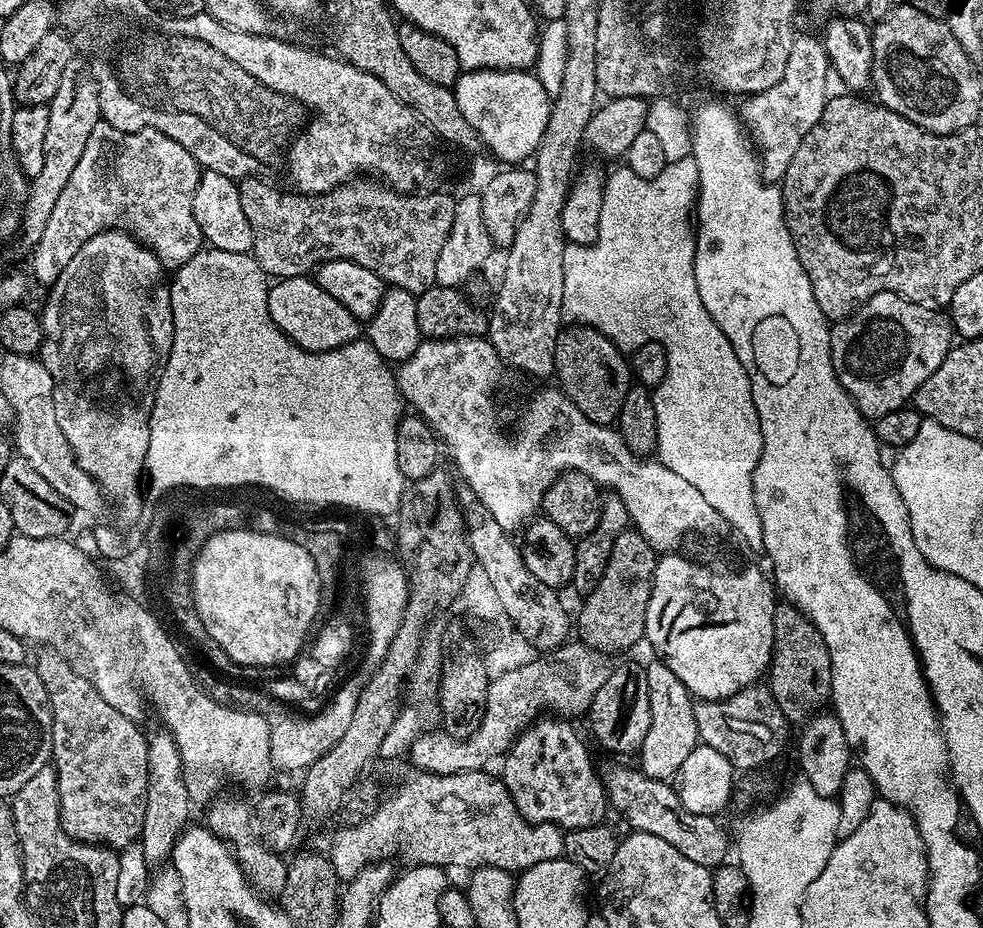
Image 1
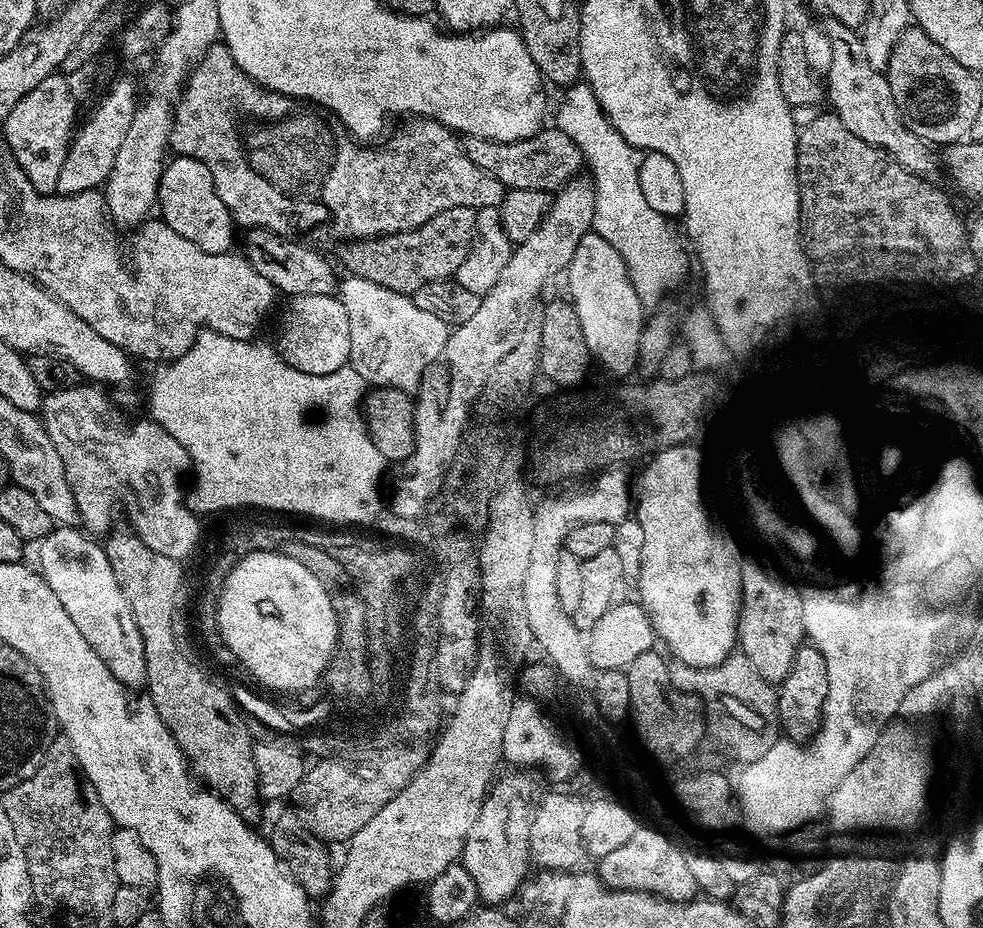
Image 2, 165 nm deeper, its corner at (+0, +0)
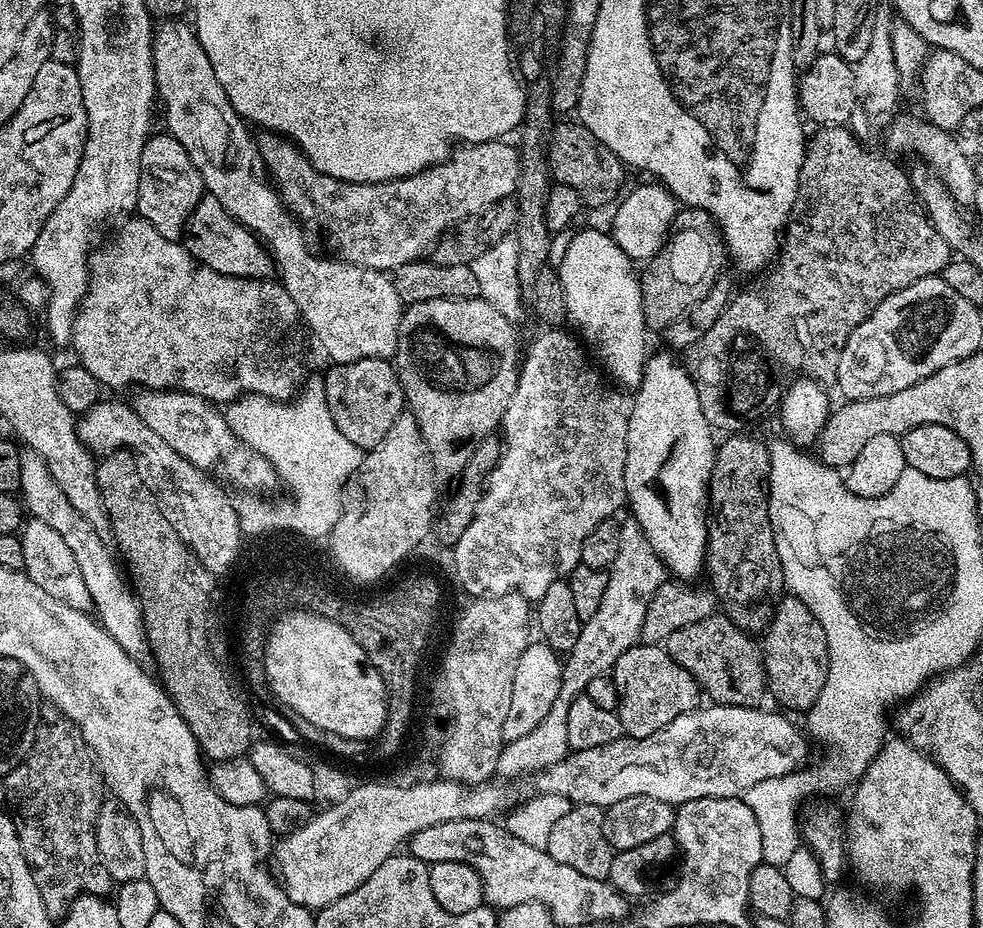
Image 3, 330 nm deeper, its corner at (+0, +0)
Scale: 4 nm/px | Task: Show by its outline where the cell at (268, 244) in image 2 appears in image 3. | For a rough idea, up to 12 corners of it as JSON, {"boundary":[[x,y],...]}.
{"boundary":[[201,196],[182,243],[218,274],[273,275],[260,237]]}

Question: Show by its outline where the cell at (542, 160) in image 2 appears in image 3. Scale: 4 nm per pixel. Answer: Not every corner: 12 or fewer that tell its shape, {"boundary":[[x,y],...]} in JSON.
{"boundary":[[557,123],[548,171],[589,209],[621,195],[626,165],[583,124]]}

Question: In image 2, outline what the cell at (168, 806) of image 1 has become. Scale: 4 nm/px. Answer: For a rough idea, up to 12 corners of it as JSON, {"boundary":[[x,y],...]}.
{"boundary":[[56,526],[38,571],[125,689],[143,689],[138,622],[103,543]]}

